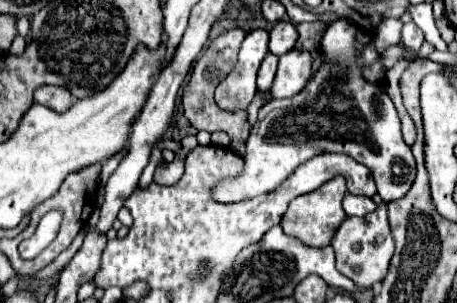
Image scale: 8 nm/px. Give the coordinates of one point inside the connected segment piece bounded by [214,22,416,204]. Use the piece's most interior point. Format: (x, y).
(339, 111)

